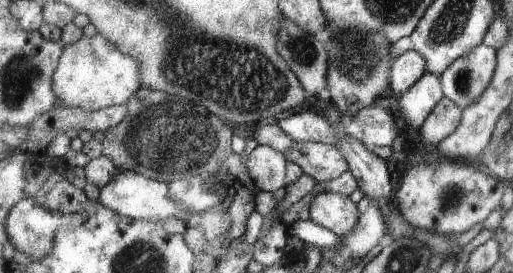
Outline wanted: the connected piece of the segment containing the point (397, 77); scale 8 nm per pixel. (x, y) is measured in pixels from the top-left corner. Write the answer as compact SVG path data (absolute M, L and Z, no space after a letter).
M408 50L393 62L392 93L397 97L409 92L427 72L427 59L419 51Z

